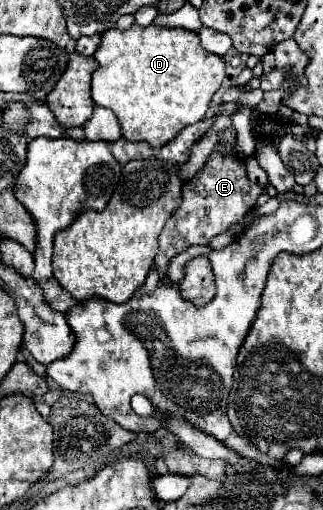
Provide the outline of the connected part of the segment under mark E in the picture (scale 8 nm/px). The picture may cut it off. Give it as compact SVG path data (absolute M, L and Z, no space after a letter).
M214 153L210 161L182 185L182 205L172 213L160 233L160 251L154 259L154 267L160 271L160 279L166 277L166 267L172 257L192 245L210 245L214 235L224 233L250 209L256 207L256 199L260 193L262 187L248 181L240 155Z

